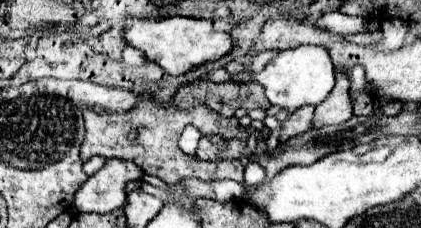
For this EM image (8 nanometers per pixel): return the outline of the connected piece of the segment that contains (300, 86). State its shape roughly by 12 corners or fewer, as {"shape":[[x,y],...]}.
{"shape":[[325,46],[281,50],[259,74],[239,74],[293,114],[333,90]]}

